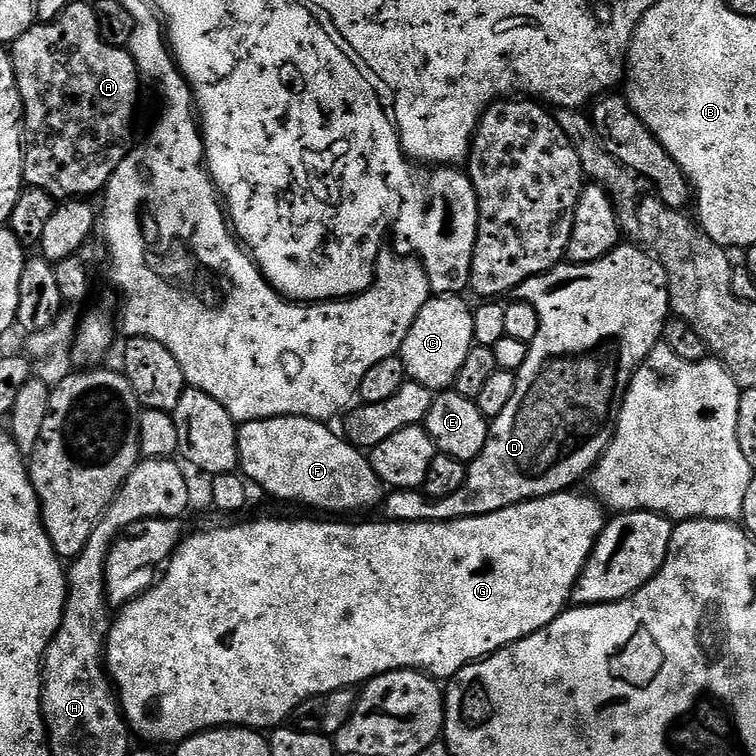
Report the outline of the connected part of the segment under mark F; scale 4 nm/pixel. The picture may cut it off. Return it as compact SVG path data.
M269 416L262 420L251 420L239 425L236 437L238 438L238 454L240 455L239 471L253 485L256 484L264 492L269 492L276 500L289 500L292 504L305 504L308 508L317 508L317 513L332 514L328 512L368 512L371 508L379 509L386 496L385 485L381 484L378 474L374 470L371 459L354 444L349 444L347 439L339 431L331 432L327 423L319 420L311 420L305 416Z

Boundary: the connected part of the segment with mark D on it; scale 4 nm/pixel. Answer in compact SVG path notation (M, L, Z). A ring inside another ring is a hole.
M632 242L621 243L613 252L608 252L602 258L594 262L585 264L573 264L571 262L561 262L549 272L543 272L541 276L532 276L526 282L522 282L515 290L515 299L524 300L534 306L540 315L540 338L538 349L540 348L540 364L529 362L520 367L516 373L516 393L514 398L510 398L510 403L506 405L506 410L498 414L498 418L491 421L488 429L488 441L478 454L476 460L467 465L468 477L464 480L464 485L450 498L431 501L420 490L392 490L387 493L382 504L382 512L385 512L389 521L405 524L406 522L426 522L434 520L437 522L447 522L449 520L461 520L471 516L485 516L491 512L497 512L503 508L509 508L511 504L520 504L523 500L537 500L540 496L549 496L555 492L567 492L580 479L587 477L596 464L604 456L604 452L610 446L610 442L616 436L616 420L620 416L620 407L624 404L624 395L628 392L628 387L632 381L632 375L640 369L640 364L654 350L654 346L661 343L664 335L664 324L670 319L670 301L668 299L668 275L663 264L651 251L637 246ZM571 352L580 352L572 360Z

